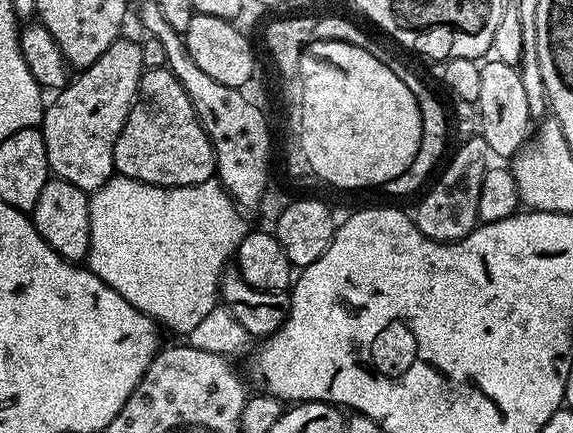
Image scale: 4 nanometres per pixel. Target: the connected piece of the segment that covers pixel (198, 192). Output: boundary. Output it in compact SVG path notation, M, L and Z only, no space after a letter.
M117 174L90 196L90 254L88 267L116 294L133 303L145 316L155 317L163 329L188 334L219 303L218 279L226 271L248 225L238 204L217 179L203 184L161 188Z

